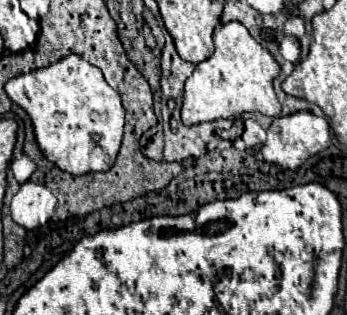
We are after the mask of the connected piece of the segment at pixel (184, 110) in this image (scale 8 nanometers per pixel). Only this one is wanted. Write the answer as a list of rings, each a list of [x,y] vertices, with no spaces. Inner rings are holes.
[[[237,21],[219,25],[213,33],[213,43],[213,55],[197,63],[193,75],[185,83],[180,113],[182,123],[197,125],[215,119],[231,119],[245,111],[259,111],[263,115],[279,117],[281,103],[273,91],[273,79],[279,75],[281,67],[273,55],[251,37],[245,25]]]

